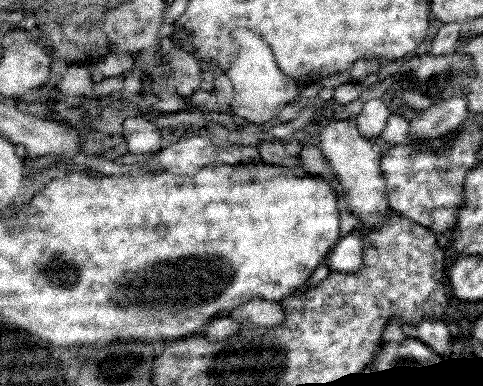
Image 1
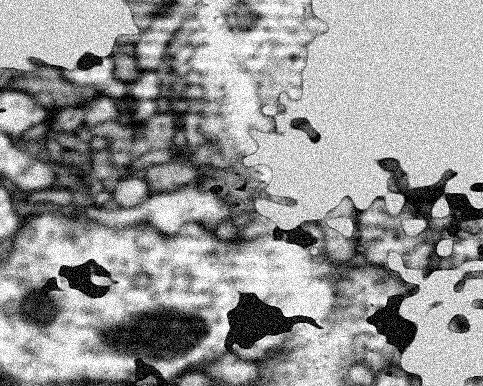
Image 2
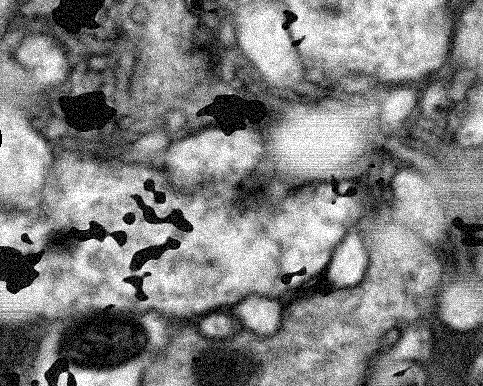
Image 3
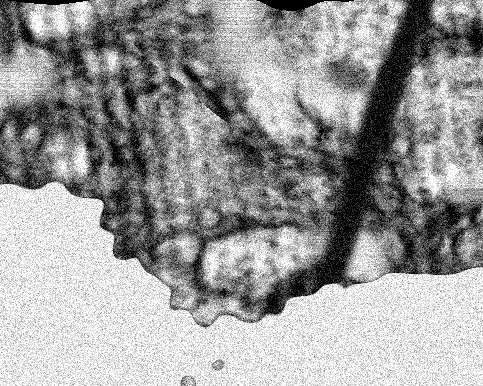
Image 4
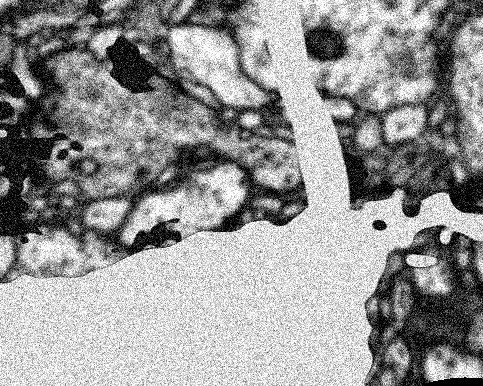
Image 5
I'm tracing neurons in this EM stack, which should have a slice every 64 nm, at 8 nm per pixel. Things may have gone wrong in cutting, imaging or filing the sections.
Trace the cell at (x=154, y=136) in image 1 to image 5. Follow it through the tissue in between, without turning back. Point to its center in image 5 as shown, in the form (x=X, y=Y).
(x=106, y=215)

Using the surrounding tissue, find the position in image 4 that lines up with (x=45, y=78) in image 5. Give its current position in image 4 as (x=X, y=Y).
(x=121, y=117)

